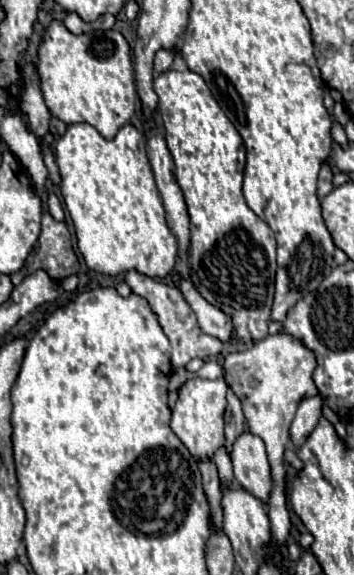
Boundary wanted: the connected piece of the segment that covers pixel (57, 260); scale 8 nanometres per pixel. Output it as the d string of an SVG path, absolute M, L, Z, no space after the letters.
M43 213L41 235L27 257L29 271L43 269L55 281L61 281L79 271L79 261L73 251L71 235L65 223L59 223L51 213Z

